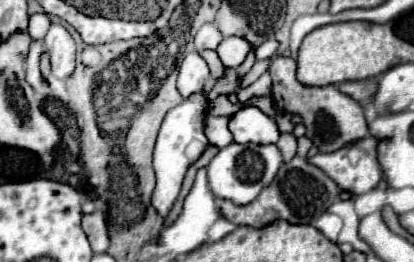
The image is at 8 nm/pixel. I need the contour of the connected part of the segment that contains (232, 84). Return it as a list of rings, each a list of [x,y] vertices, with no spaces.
[[[254,52],[250,54],[250,58],[248,60],[244,60],[238,68],[230,68],[230,70],[226,70],[226,74],[220,78],[220,80],[216,80],[216,84],[214,84],[214,88],[207,93],[208,101],[213,101],[218,98],[218,96],[222,96],[222,94],[234,94],[238,88],[240,88],[240,82],[242,82],[242,78],[246,76],[246,72],[254,66],[254,62],[256,62],[256,56],[254,56]]]

